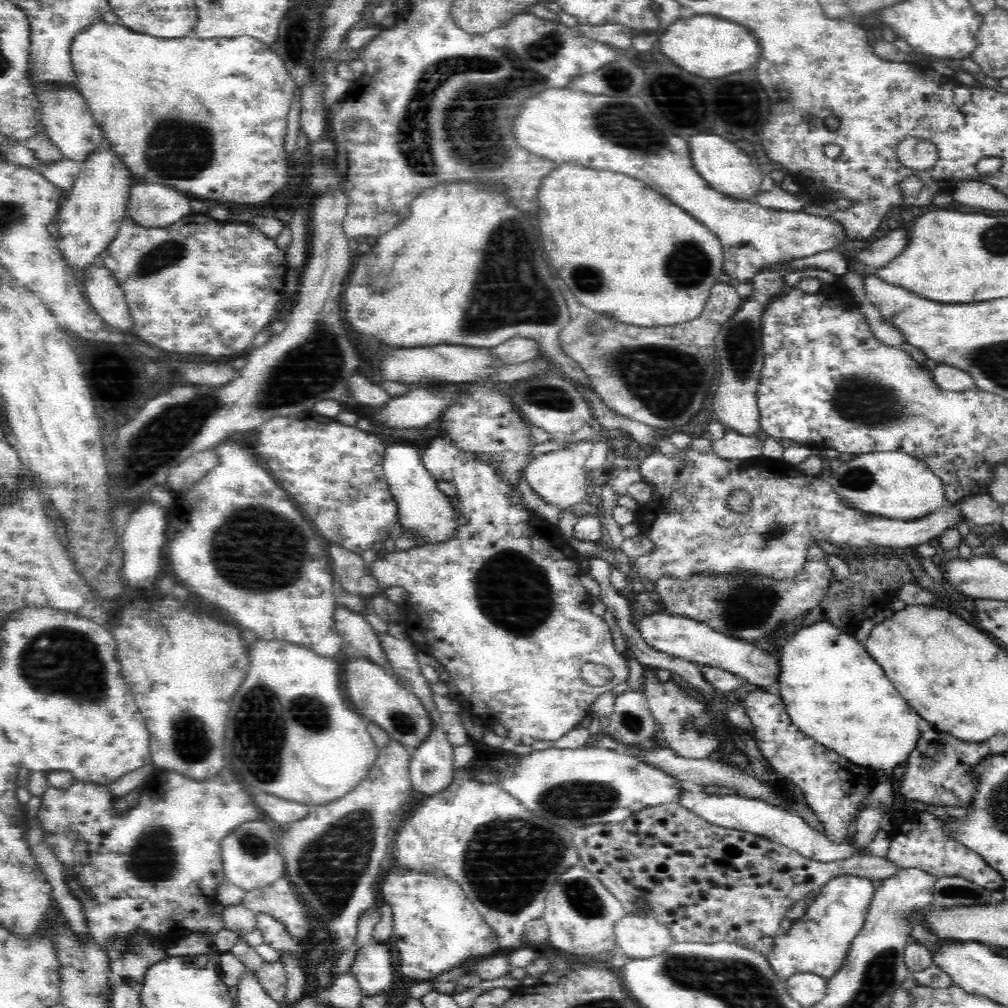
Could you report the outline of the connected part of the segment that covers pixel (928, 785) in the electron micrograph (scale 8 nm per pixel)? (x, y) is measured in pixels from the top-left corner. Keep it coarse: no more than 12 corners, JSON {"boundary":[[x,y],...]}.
{"boundary":[[926,726],[897,791],[972,805],[986,741]]}

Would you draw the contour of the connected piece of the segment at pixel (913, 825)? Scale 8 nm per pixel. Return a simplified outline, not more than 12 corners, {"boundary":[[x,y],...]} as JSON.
{"boundary":[[907,806],[894,818],[886,859],[990,891],[1006,885],[954,842],[936,816]]}

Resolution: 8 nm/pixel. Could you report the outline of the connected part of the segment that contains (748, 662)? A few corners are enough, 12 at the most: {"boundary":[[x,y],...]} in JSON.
{"boundary":[[650,612],[654,650],[770,686],[778,657],[688,617]]}

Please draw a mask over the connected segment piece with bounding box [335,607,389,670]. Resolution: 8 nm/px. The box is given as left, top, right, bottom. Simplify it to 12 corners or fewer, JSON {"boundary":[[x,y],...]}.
{"boundary":[[335,610],[345,652],[388,670],[378,632],[365,614]]}

